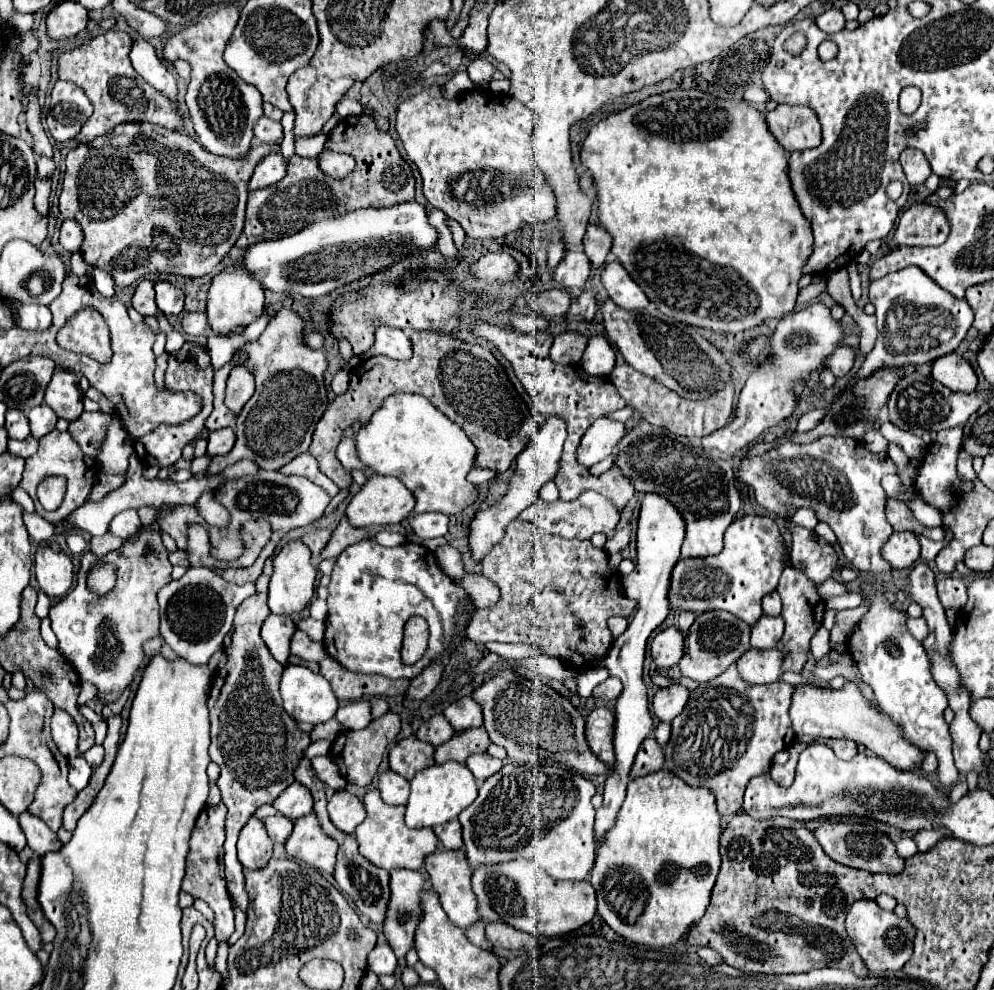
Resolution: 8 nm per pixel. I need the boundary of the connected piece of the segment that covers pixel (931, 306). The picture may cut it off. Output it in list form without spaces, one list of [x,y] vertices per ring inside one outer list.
[[[905,267],[885,275],[879,281],[873,281],[869,285],[869,301],[875,307],[879,337],[873,351],[855,373],[857,379],[871,377],[883,367],[921,365],[953,353],[973,323],[973,309],[969,303],[945,293],[919,267]]]

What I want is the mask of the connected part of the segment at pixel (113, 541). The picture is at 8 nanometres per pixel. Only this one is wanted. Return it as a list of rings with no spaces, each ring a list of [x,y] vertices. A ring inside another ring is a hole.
[[[109,531],[103,537],[93,537],[89,543],[89,549],[93,551],[95,557],[105,557],[109,551],[119,549],[123,545],[121,539],[117,539],[115,535],[109,535]]]

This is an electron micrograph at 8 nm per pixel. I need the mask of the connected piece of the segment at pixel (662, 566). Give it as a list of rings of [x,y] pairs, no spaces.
[[[647,493],[641,503],[641,515],[639,515],[639,529],[637,529],[637,563],[635,571],[631,575],[622,575],[621,582],[625,595],[635,599],[639,603],[639,609],[629,623],[627,631],[619,635],[607,657],[605,667],[609,669],[609,675],[617,675],[623,683],[623,691],[615,701],[613,715],[615,715],[615,735],[613,735],[613,747],[615,747],[615,767],[613,773],[605,779],[603,787],[603,807],[597,811],[595,819],[595,833],[601,837],[611,825],[613,819],[621,807],[621,801],[625,799],[625,789],[629,783],[629,769],[633,765],[633,759],[637,755],[637,749],[641,741],[653,731],[655,721],[649,713],[649,701],[647,701],[647,687],[643,683],[643,657],[649,635],[659,627],[667,615],[671,613],[669,607],[669,583],[673,567],[677,565],[677,559],[681,555],[681,543],[685,539],[685,519],[679,513],[679,509],[657,493]]]

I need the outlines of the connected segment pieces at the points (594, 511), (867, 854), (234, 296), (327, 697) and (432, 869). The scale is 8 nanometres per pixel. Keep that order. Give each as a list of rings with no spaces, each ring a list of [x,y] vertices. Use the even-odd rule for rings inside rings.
[[[585,491],[579,499],[575,501],[553,501],[553,503],[545,503],[545,501],[537,501],[533,503],[533,507],[527,509],[529,521],[533,521],[535,525],[539,525],[543,531],[549,531],[551,535],[559,535],[565,539],[591,539],[595,533],[609,533],[615,529],[615,525],[621,519],[621,509],[613,505],[613,501],[601,493],[595,491]]]
[[[835,819],[831,821],[821,821],[819,829],[815,831],[817,841],[821,843],[823,851],[837,863],[845,865],[845,867],[853,867],[853,869],[865,869],[865,871],[873,871],[873,873],[901,873],[905,867],[905,861],[897,857],[895,845],[889,841],[889,837],[877,833],[877,831],[869,831],[867,827],[863,827],[861,823],[853,821],[853,823],[837,823]]]
[[[235,263],[213,277],[207,293],[207,315],[215,331],[229,333],[237,325],[253,323],[263,313],[263,307],[265,307],[265,289],[259,281],[253,279],[249,271],[245,271],[241,263]]]
[[[303,665],[285,667],[281,697],[285,711],[295,721],[313,725],[329,721],[339,707],[331,683],[323,675],[313,673]]]
[[[435,851],[429,859],[425,859],[425,869],[427,873],[431,875],[431,883],[433,883],[433,889],[439,893],[439,899],[441,899],[441,905],[443,905],[443,911],[449,915],[449,919],[461,927],[461,929],[467,929],[471,927],[473,923],[481,921],[481,915],[477,911],[479,907],[479,901],[473,893],[473,887],[471,887],[471,877],[473,877],[473,869],[469,867],[467,863],[467,857],[465,857],[465,851]]]

